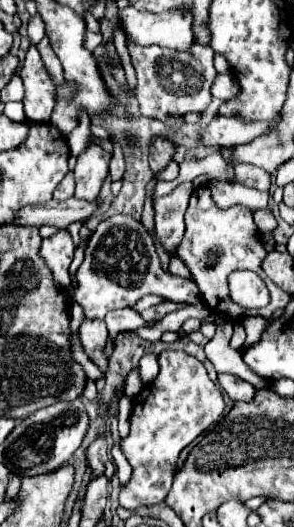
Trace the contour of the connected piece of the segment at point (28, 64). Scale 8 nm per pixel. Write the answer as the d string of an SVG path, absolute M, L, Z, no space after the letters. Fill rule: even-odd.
M33 45L27 51L19 75L25 83L23 105L27 119L33 123L49 125L49 115L53 113L55 107L55 85L47 79L47 73L41 65L41 57Z

